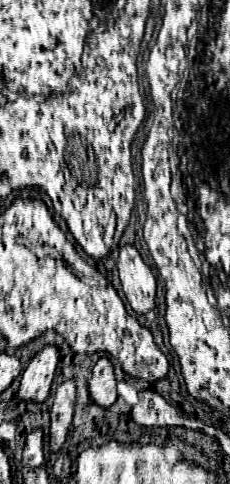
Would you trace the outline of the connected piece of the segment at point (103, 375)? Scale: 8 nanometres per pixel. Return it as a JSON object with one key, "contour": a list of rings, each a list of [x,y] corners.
{"contour":[[[107,356],[99,358],[93,366],[93,374],[89,378],[89,396],[103,408],[109,408],[117,400],[117,380],[113,374],[113,364]]]}

